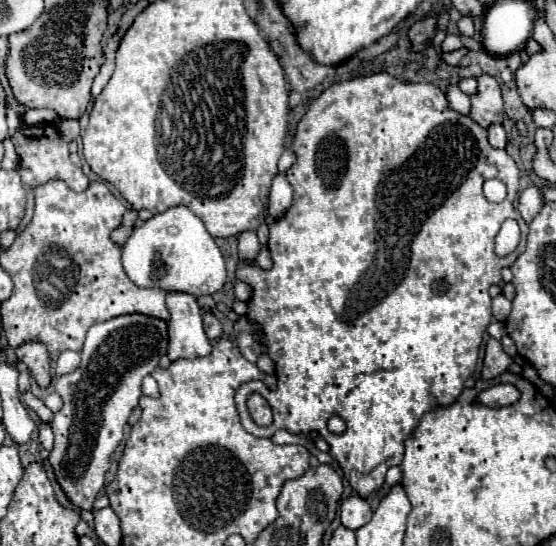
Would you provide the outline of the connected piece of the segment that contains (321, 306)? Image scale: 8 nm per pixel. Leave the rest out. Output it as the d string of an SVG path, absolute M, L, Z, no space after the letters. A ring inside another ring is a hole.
M386 72L338 82L330 86L328 90L324 90L310 104L308 112L298 122L294 142L290 148L296 154L296 162L286 172L286 178L290 186L294 188L294 200L292 200L292 206L286 210L286 214L282 214L270 224L268 248L272 256L272 268L264 270L258 264L248 262L248 260L240 260L236 268L236 280L242 280L252 286L252 298L248 300L246 318L252 324L258 324L262 330L260 342L266 348L266 354L274 360L278 388L270 390L264 386L264 382L246 382L244 386L240 386L240 390L236 390L236 408L240 414L242 426L250 434L256 434L258 438L272 438L276 430L288 430L290 434L318 432L330 444L330 454L338 460L344 472L344 478L350 482L354 492L360 494L360 498L368 498L374 490L380 490L388 468L400 466L404 458L404 440L418 426L418 420L428 410L450 406L460 396L464 388L464 380L468 380L474 374L474 364L476 364L476 356L482 344L482 334L492 320L492 312L490 312L492 298L488 294L488 288L502 280L500 270L512 264L526 246L528 224L522 220L520 212L514 208L514 200L518 196L520 174L518 174L518 166L506 154L506 150L496 150L488 144L488 130L476 124L470 116L464 116L452 110L446 102L446 96L442 94L438 86L400 82L398 78ZM488 178L498 178L508 186L508 196L504 202L492 204L486 200L486 196L482 194L482 184ZM506 218L514 218L518 222L522 230L522 238L520 238L518 248L512 254L500 258L494 252L494 238ZM252 392L262 394L272 406L274 422L270 426L264 426L264 428L256 426L252 418L246 414L246 398ZM336 414L348 426L344 434L330 434L326 428L328 418Z

